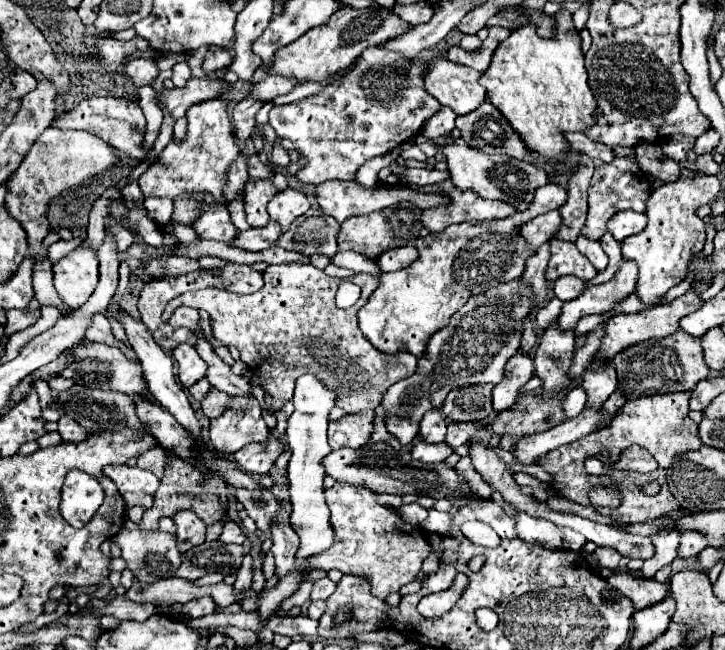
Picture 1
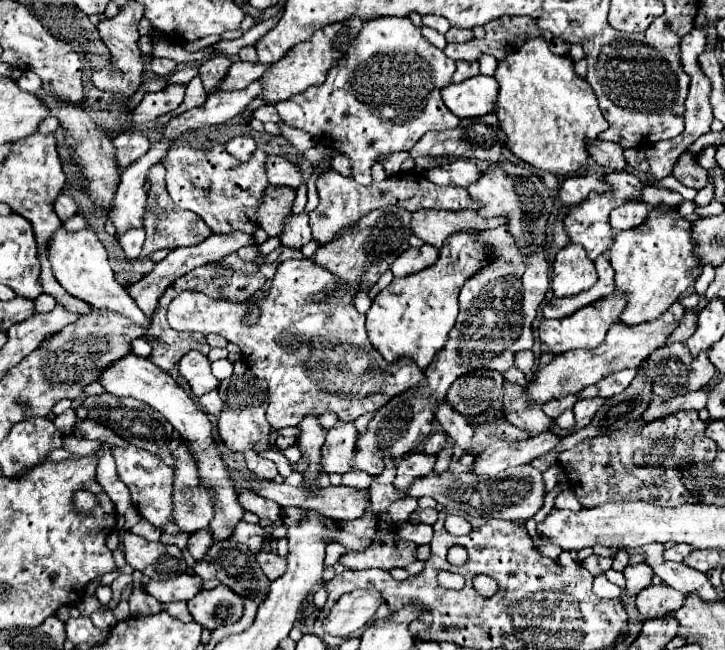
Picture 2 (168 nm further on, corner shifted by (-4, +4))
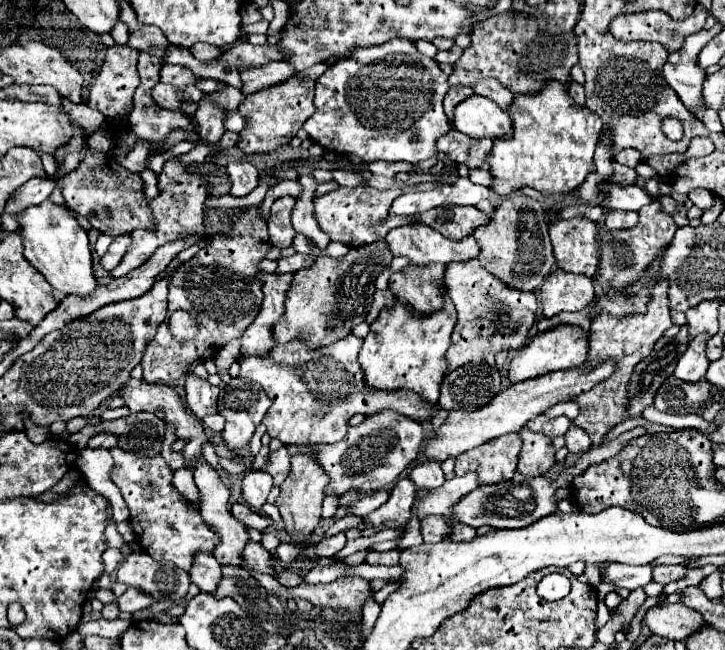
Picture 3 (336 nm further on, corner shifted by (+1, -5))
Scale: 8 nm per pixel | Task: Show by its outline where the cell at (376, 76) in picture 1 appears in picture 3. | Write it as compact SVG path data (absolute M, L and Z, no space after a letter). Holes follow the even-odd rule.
M393 37L383 45L357 47L349 57L337 59L329 69L317 79L315 91L315 113L305 121L303 129L309 139L331 153L355 155L363 163L373 161L407 161L421 163L437 155L437 137L451 131L451 121L443 111L443 97L449 89L447 73L439 65L421 55L413 41L405 37Z

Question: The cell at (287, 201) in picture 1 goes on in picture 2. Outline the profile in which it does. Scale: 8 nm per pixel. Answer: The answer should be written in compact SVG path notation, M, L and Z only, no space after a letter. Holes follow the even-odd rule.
M290 214L286 218L286 228L280 236L282 244L284 246L290 246L290 248L296 248L300 250L304 244L308 244L312 240L312 230L308 226L308 214Z

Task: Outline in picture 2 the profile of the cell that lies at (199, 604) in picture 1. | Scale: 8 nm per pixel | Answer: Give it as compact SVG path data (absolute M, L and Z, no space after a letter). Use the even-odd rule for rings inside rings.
M220 584L214 590L198 592L198 596L188 602L188 612L202 628L216 630L218 626L234 624L242 618L244 600Z

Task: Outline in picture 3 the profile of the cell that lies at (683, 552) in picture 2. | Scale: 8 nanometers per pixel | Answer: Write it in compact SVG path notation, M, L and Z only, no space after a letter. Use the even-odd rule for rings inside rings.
M613 563L607 567L607 573L603 575L605 581L611 581L617 587L625 587L629 591L647 585L653 581L653 567L651 565L621 565Z

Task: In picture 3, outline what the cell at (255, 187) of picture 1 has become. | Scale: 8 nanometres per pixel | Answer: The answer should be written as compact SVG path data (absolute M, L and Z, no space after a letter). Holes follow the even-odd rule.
M279 197L279 199L275 199L275 203L271 207L271 215L267 219L269 239L279 249L289 247L293 237L295 237L295 229L293 229L291 219L289 219L293 205L295 205L295 197Z

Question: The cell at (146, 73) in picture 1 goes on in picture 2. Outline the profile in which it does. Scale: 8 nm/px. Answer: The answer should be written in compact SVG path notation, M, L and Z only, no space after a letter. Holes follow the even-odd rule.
M152 58L148 62L148 68L154 74L158 74L158 76L170 76L170 74L174 74L176 72L176 66L178 64L174 60L168 60L168 58Z

